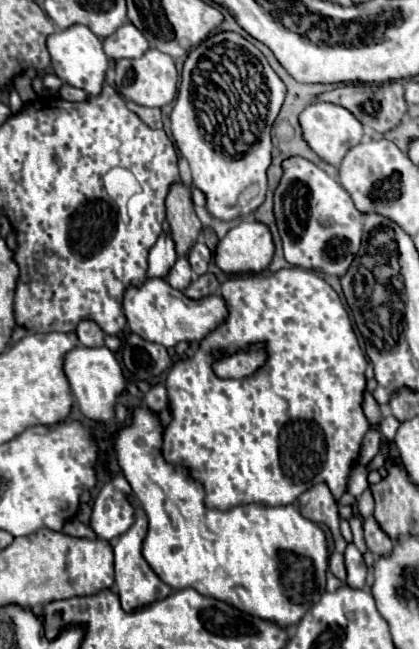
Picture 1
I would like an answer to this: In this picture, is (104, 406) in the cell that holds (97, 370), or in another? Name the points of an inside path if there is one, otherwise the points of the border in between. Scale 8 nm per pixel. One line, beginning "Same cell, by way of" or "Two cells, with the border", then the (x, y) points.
Same cell, by way of (109, 393)

